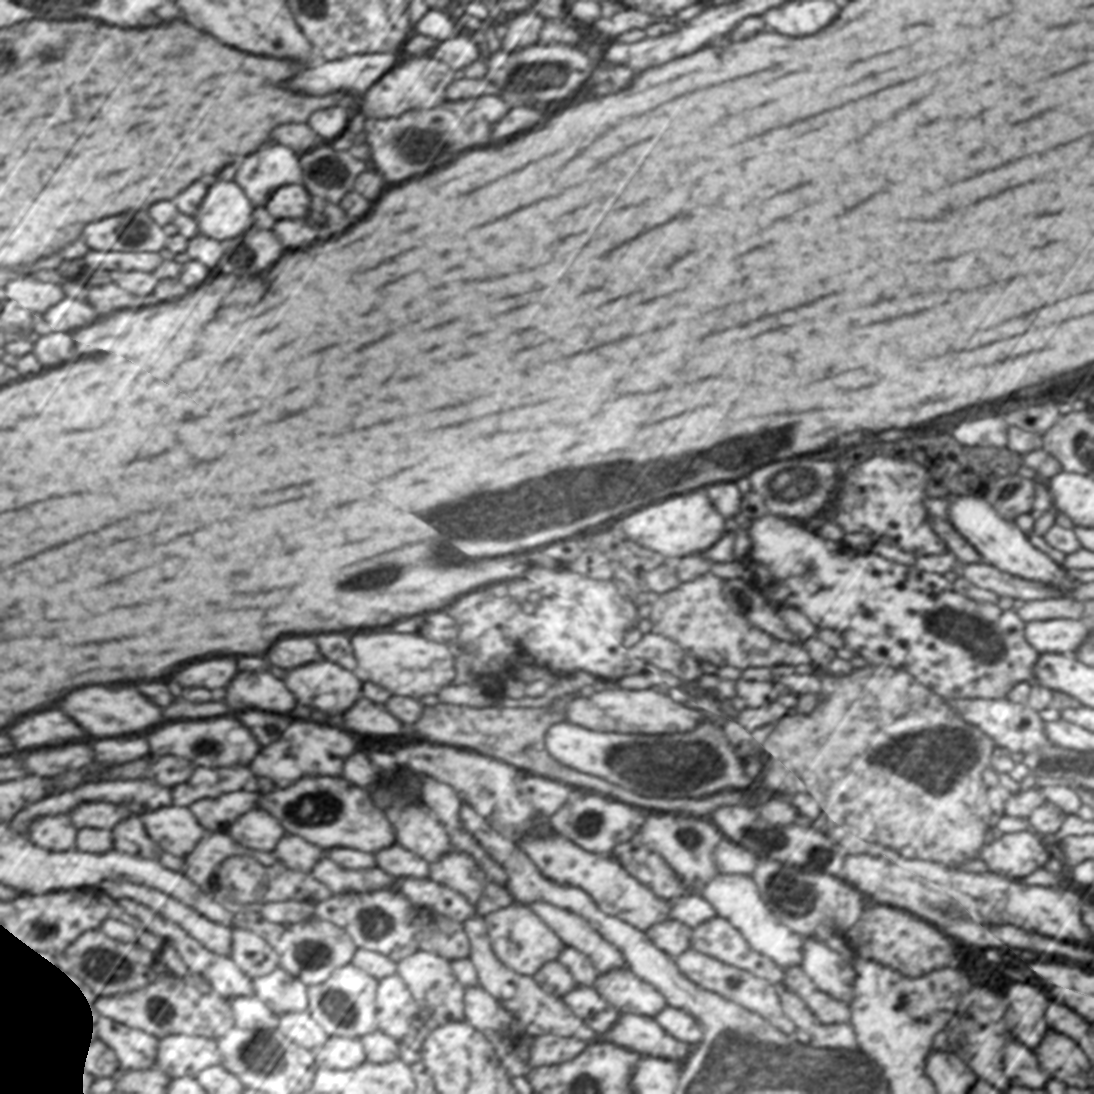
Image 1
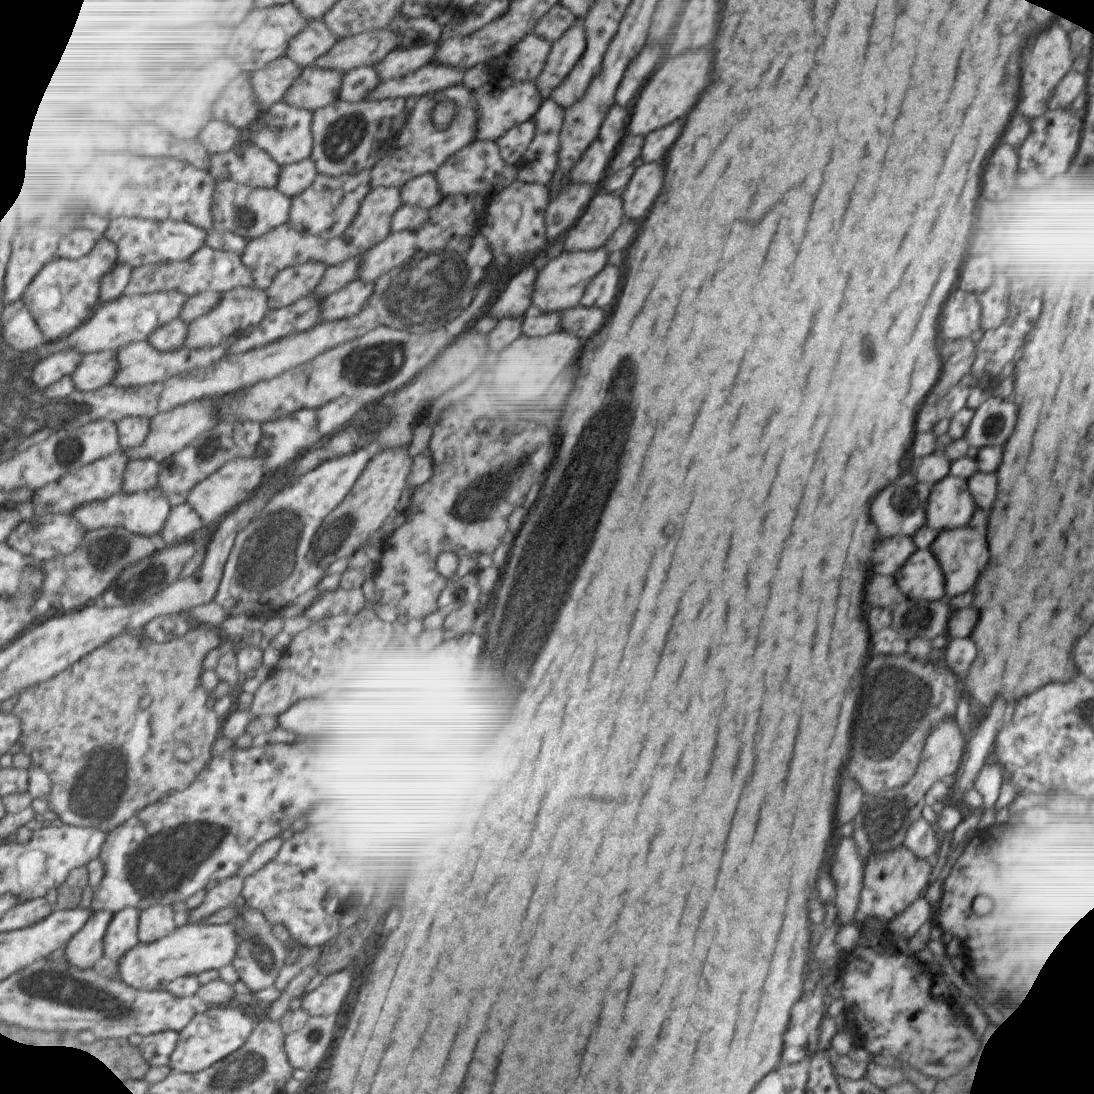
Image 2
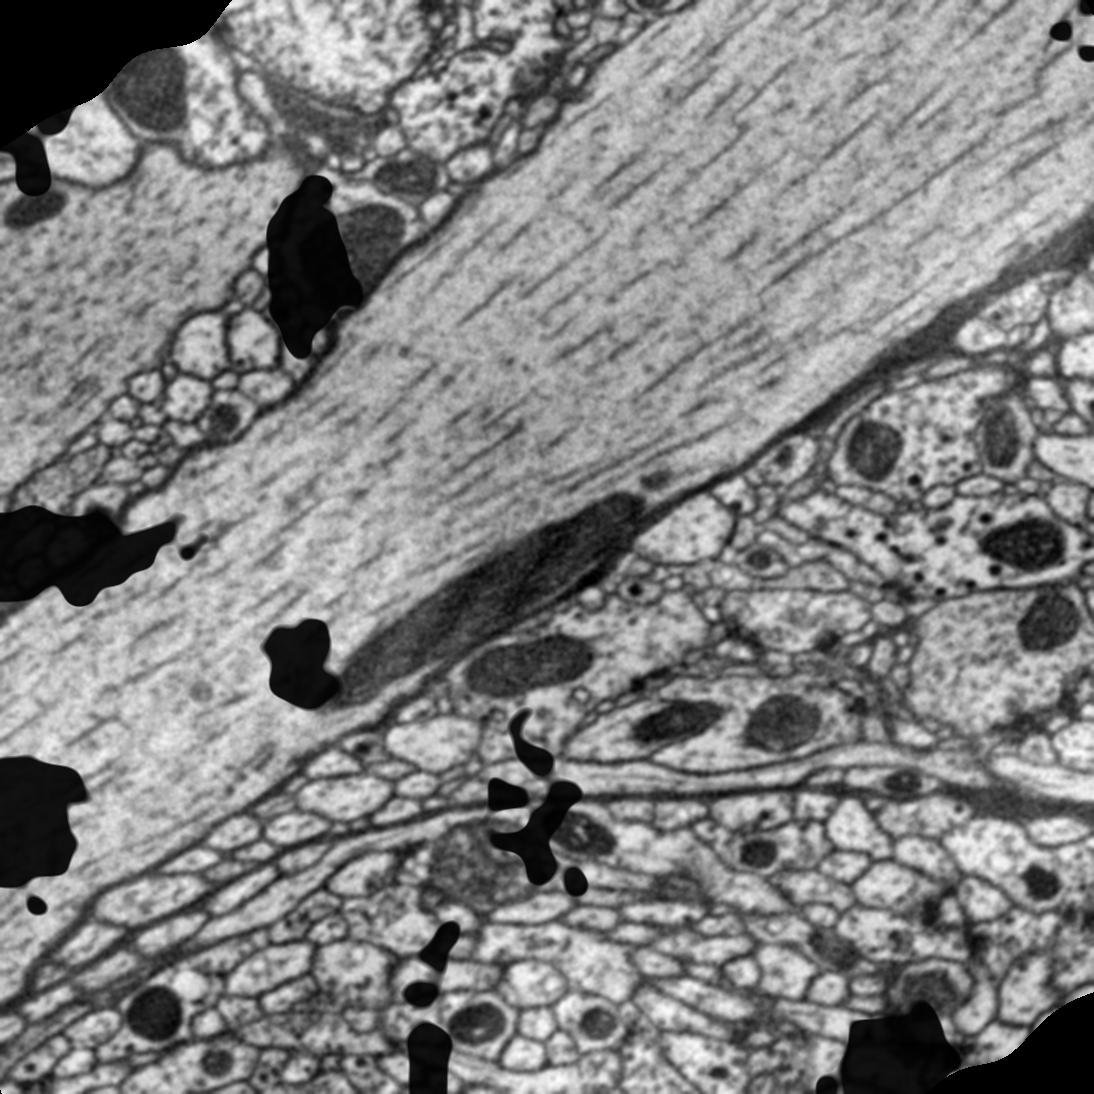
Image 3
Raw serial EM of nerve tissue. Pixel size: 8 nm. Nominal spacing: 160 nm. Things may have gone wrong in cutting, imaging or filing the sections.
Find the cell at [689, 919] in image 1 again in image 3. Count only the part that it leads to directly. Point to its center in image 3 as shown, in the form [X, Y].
[842, 867]

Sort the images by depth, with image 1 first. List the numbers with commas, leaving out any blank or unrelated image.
1, 2, 3

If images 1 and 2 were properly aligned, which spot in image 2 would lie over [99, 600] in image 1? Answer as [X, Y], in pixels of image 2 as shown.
[752, 170]

